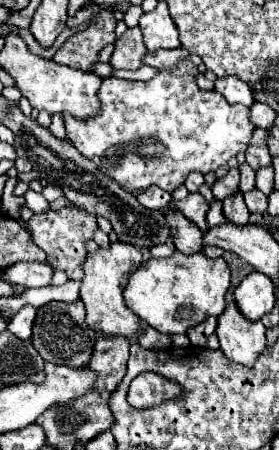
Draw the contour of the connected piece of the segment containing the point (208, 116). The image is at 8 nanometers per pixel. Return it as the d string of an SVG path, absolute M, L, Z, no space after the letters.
M184 60L172 70L160 70L148 82L130 82L114 76L104 78L96 94L100 100L100 114L90 120L80 120L72 118L70 114L64 114L66 136L84 158L92 160L106 176L114 178L130 194L138 196L152 184L164 188L166 192L174 192L180 184L184 184L188 172L196 170L206 174L216 170L218 166L226 166L232 156L248 148L248 142L254 132L254 126L250 122L250 108L240 104L228 104L224 96L216 90L200 90L196 84L196 76L196 64Z

